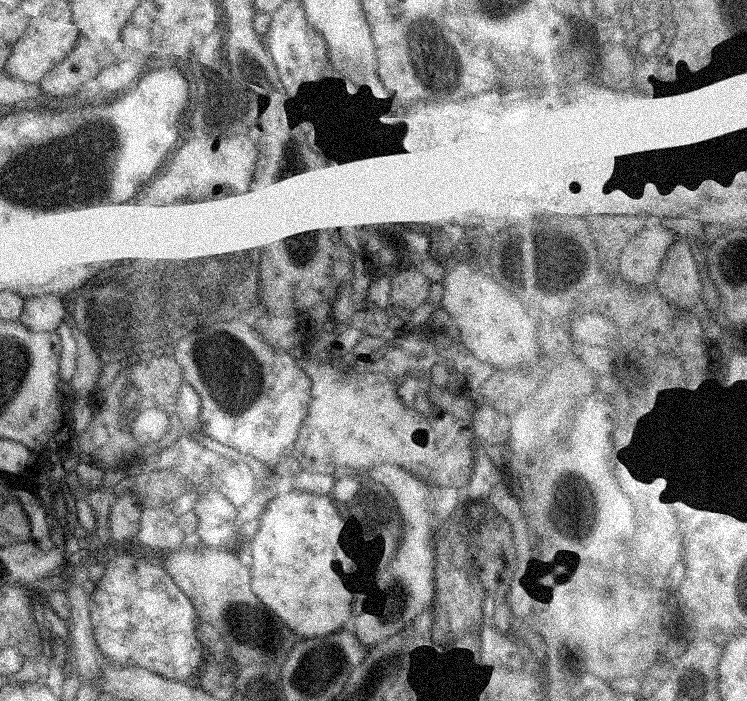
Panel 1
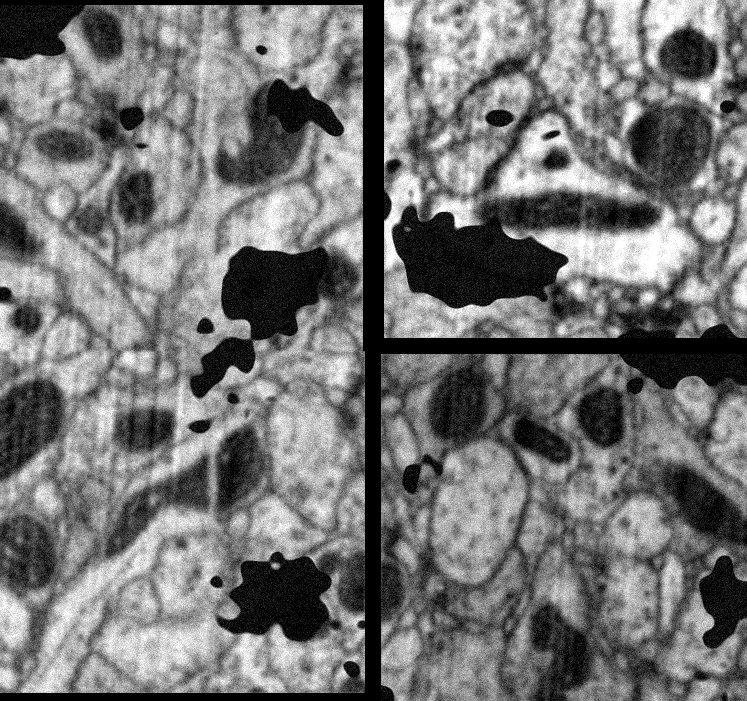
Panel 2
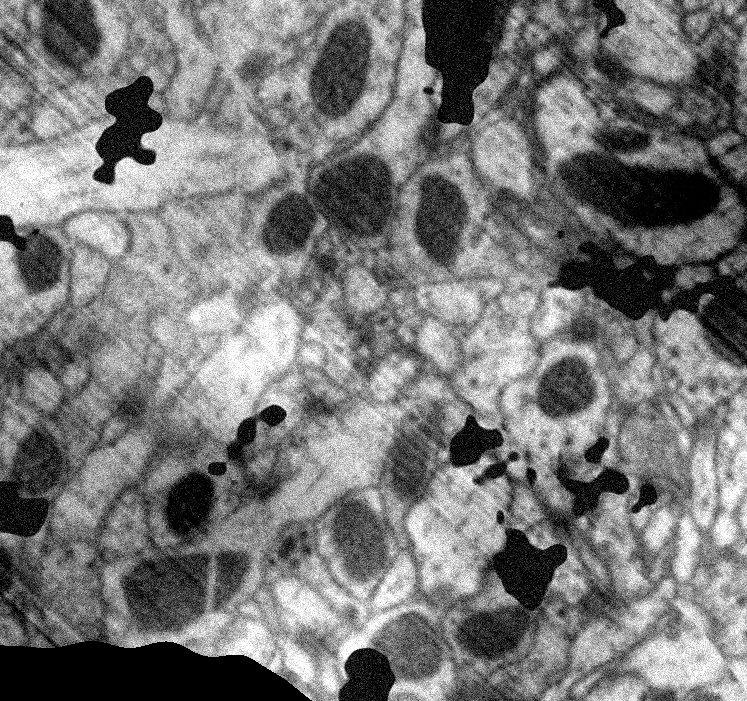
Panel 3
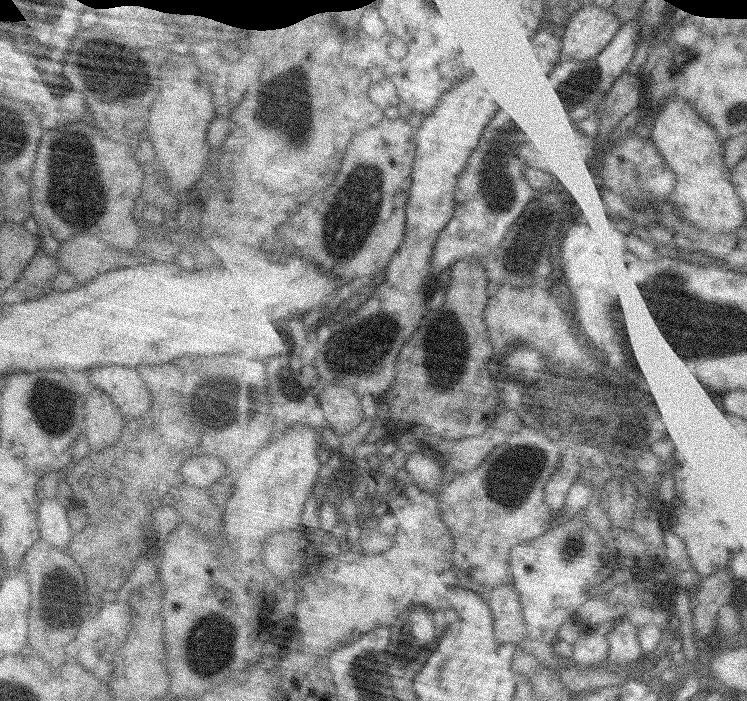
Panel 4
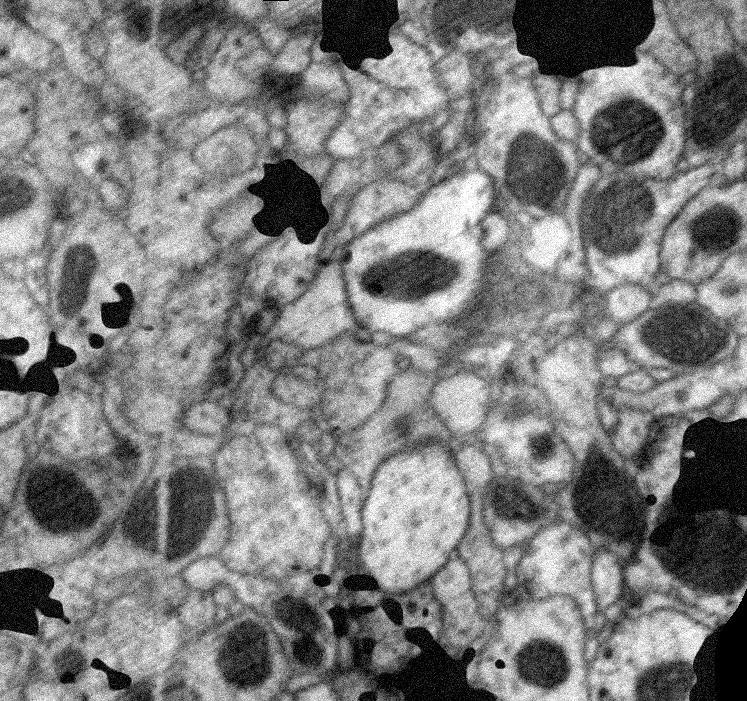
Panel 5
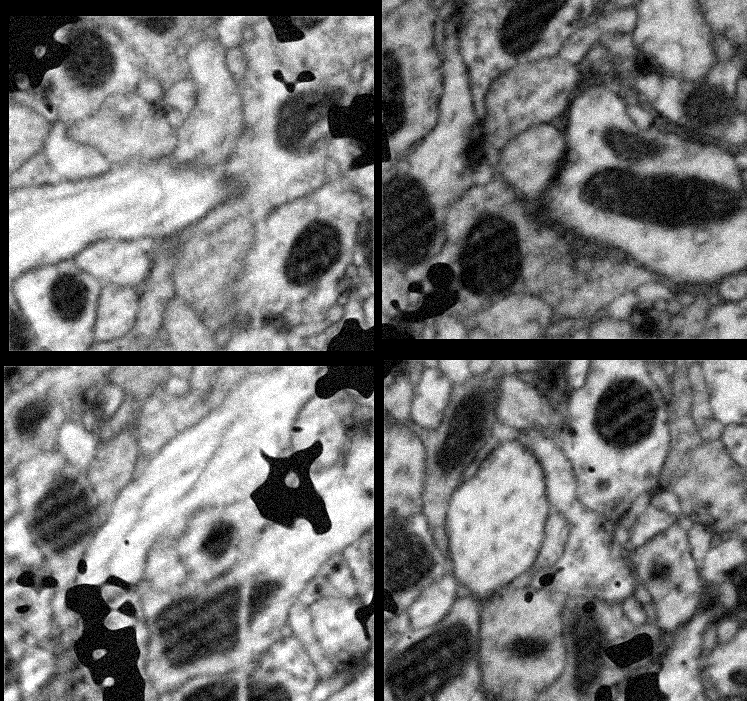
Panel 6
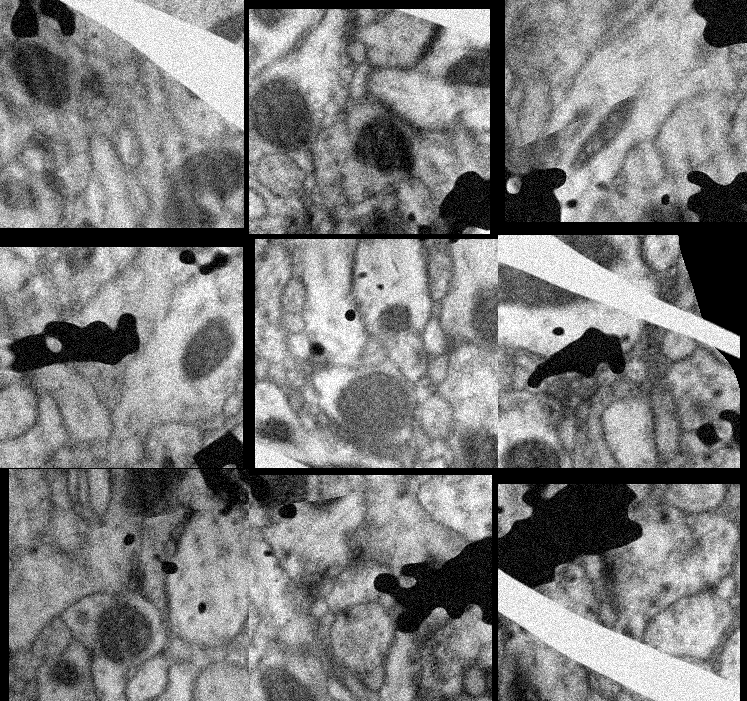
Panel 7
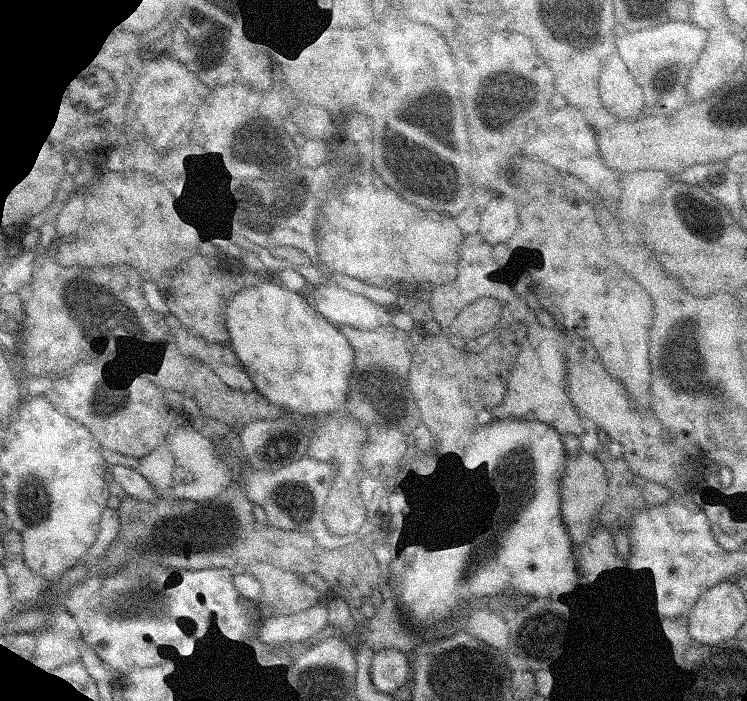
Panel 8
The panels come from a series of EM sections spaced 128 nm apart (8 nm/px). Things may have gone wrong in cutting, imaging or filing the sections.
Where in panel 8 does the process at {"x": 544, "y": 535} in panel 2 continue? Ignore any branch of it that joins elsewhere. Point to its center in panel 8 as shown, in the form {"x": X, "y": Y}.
{"x": 221, "y": 361}

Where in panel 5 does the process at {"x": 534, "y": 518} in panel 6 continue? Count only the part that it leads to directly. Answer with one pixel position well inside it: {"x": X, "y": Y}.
{"x": 419, "y": 511}

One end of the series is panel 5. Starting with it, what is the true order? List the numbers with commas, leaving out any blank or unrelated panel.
5, 8, 2, 7, 6, 3, 4, 1

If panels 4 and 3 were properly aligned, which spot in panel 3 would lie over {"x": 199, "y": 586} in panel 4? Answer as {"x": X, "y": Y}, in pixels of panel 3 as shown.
{"x": 178, "y": 439}

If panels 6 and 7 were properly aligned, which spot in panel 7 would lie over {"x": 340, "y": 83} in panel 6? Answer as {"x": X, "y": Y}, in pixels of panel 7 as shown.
{"x": 228, "y": 159}

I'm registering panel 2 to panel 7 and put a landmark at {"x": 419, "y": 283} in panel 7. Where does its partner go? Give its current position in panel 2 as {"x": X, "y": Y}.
{"x": 714, "y": 17}

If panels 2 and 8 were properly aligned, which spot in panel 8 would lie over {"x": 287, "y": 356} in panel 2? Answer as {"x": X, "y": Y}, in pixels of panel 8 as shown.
{"x": 486, "y": 265}

